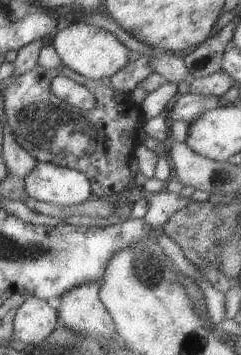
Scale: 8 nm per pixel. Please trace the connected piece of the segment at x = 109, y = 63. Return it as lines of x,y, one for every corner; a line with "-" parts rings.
74,20
70,26
56,30
51,41
61,64
89,79
111,77
129,59
128,49
116,39
116,35
102,27
86,24
80,20

